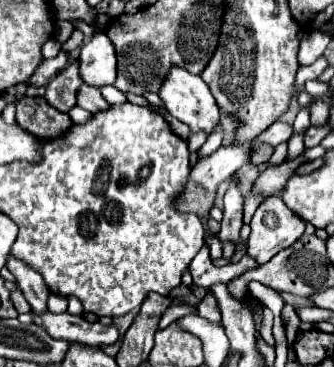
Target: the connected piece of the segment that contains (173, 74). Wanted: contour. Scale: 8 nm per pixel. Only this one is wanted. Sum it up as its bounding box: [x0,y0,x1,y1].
[158,64,220,134]

